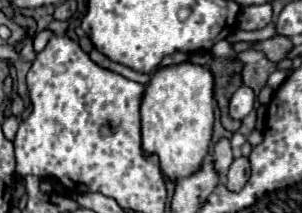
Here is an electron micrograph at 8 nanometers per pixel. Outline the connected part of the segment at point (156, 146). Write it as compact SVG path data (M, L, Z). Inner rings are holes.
M180 63L164 69L156 69L152 81L146 85L144 99L140 105L142 115L142 149L146 155L156 155L160 161L160 171L164 181L176 183L192 175L192 171L200 171L200 163L208 155L212 141L212 125L214 125L214 79L208 67Z

